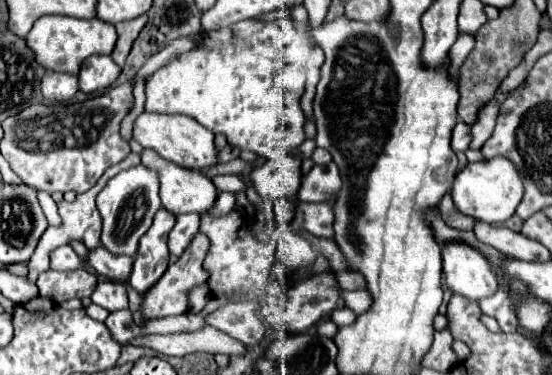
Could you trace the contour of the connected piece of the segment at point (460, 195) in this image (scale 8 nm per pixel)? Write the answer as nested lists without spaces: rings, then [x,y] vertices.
[[[497,156],[493,160],[479,160],[479,162],[467,164],[455,176],[451,196],[453,196],[455,206],[463,214],[467,214],[475,220],[483,220],[487,224],[501,224],[515,214],[515,210],[523,198],[523,182],[521,182],[519,172],[513,166],[513,162],[509,162],[503,156]]]

